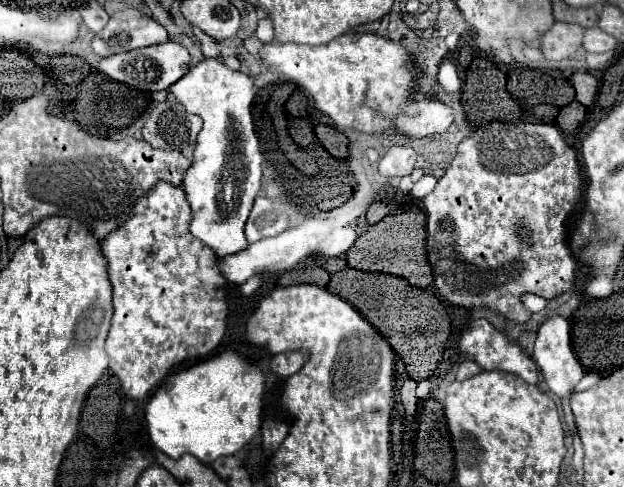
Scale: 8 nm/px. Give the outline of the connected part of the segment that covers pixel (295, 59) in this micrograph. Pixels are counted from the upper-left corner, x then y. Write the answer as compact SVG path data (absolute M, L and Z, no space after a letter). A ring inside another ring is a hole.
M344 33L326 45L310 47L298 43L270 41L258 49L260 63L272 71L302 85L314 99L316 107L326 113L336 129L358 129L366 133L382 133L396 129L410 139L446 131L454 113L438 99L412 101L408 89L416 75L410 55L386 37L372 33Z

